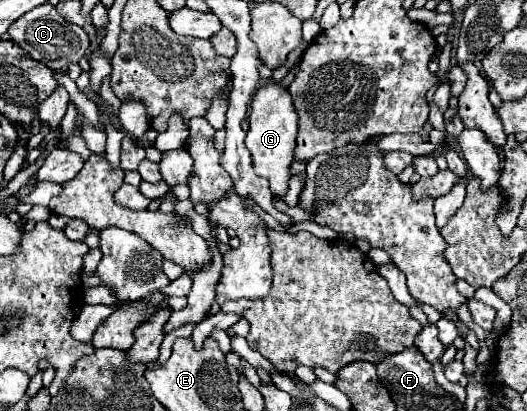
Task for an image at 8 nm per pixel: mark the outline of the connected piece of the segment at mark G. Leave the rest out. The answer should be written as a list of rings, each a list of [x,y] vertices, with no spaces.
[[[268,82],[260,86],[250,104],[248,116],[250,128],[246,136],[246,146],[252,152],[252,162],[258,176],[268,178],[270,188],[276,196],[286,194],[288,180],[290,180],[290,164],[294,162],[294,148],[296,148],[296,132],[298,132],[298,114],[292,104],[292,96],[286,88],[278,82]]]

